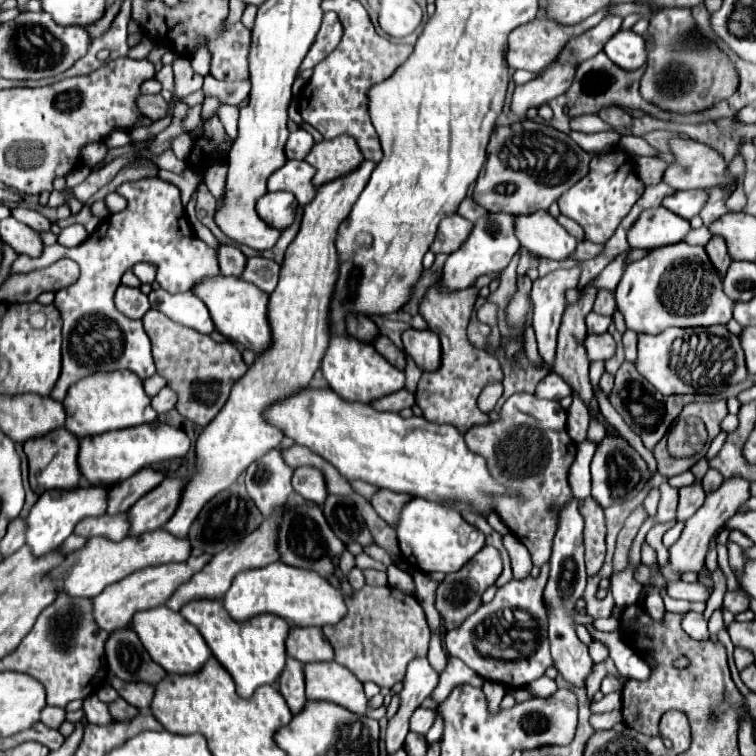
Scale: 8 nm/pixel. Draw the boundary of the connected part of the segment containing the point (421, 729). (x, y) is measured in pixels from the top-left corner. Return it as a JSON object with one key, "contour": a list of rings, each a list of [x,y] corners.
{"contour":[[[428,708],[414,710],[414,714],[410,718],[410,732],[418,732],[418,734],[426,736],[434,724],[434,718],[436,718],[434,710],[428,710]]]}

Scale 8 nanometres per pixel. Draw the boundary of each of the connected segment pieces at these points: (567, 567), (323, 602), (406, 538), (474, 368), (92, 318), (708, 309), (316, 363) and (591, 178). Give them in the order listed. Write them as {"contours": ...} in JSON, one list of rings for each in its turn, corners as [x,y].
{"contours":[[[[572,498],[560,512],[560,526],[554,536],[554,548],[550,556],[550,578],[544,588],[544,608],[548,612],[548,638],[550,654],[554,658],[554,668],[572,688],[586,688],[586,678],[590,676],[594,662],[588,654],[588,646],[582,644],[576,636],[576,622],[572,618],[574,604],[582,598],[586,588],[586,570],[584,570],[584,544],[582,544],[584,520],[578,512],[578,500]]],[[[274,562],[264,568],[240,572],[222,600],[228,614],[238,622],[250,620],[252,616],[264,612],[272,612],[276,616],[282,616],[290,624],[326,626],[326,624],[336,624],[346,616],[344,594],[338,588],[334,588],[318,572],[294,568],[284,562]]],[[[412,498],[402,514],[400,524],[396,528],[398,544],[402,550],[404,560],[414,566],[428,572],[458,572],[476,552],[484,548],[484,534],[470,526],[454,508],[438,506],[436,502],[426,502],[424,498]]],[[[436,284],[428,290],[426,298],[420,304],[420,314],[428,322],[428,328],[434,330],[440,338],[442,360],[440,360],[438,370],[430,374],[422,374],[418,382],[418,392],[416,392],[418,406],[426,420],[436,422],[436,424],[452,424],[460,434],[466,434],[470,426],[490,422],[490,416],[478,410],[476,400],[486,384],[502,382],[500,362],[488,352],[474,348],[466,336],[466,326],[468,326],[476,298],[478,298],[478,288],[442,294]]],[[[142,178],[118,186],[116,192],[128,200],[128,206],[122,212],[104,218],[80,246],[46,246],[42,256],[32,260],[54,262],[60,258],[72,258],[80,264],[78,282],[54,294],[54,306],[60,310],[64,320],[62,374],[50,392],[50,396],[58,402],[64,400],[74,382],[90,376],[96,370],[110,372],[128,368],[142,380],[156,374],[150,340],[142,328],[142,320],[130,320],[114,306],[114,292],[120,286],[120,278],[126,270],[138,262],[154,264],[158,268],[156,280],[160,288],[172,294],[190,290],[196,278],[220,274],[216,250],[194,234],[180,202],[180,190],[172,182],[160,178]]],[[[686,242],[670,244],[648,252],[642,260],[630,262],[624,270],[624,276],[616,288],[616,308],[622,312],[626,328],[634,332],[658,334],[670,326],[696,328],[696,326],[714,326],[726,324],[732,318],[734,302],[722,290],[722,278],[714,270],[706,250],[702,246],[688,246]]],[[[366,160],[358,170],[354,170],[346,178],[338,178],[330,184],[324,184],[322,188],[318,188],[316,198],[304,208],[300,232],[286,250],[278,286],[268,300],[270,326],[274,328],[274,346],[270,346],[270,350],[266,350],[262,358],[256,358],[254,364],[248,366],[248,372],[240,378],[238,384],[232,386],[232,394],[224,408],[198,436],[198,468],[184,488],[176,514],[162,526],[170,534],[180,538],[188,536],[190,524],[214,494],[234,484],[236,478],[254,460],[266,454],[266,450],[280,446],[284,434],[264,420],[264,412],[270,404],[306,388],[314,372],[320,368],[322,354],[326,352],[330,340],[330,296],[338,278],[338,254],[334,246],[336,230],[340,222],[350,214],[374,166],[374,162]]],[[[608,146],[602,152],[590,152],[590,172],[586,178],[578,180],[570,190],[566,190],[562,198],[558,198],[558,206],[564,216],[572,218],[584,228],[586,240],[604,244],[618,228],[618,222],[622,222],[622,218],[626,218],[626,214],[632,210],[644,188],[646,186],[638,176],[636,162],[620,146]]]]}

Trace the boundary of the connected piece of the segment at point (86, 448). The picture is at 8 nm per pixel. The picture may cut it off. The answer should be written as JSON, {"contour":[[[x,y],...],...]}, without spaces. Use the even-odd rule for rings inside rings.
{"contour":[[[152,422],[146,426],[112,430],[98,436],[94,434],[94,438],[82,438],[80,454],[78,454],[78,468],[82,470],[82,476],[92,486],[112,486],[130,478],[134,472],[154,462],[186,456],[188,448],[190,448],[190,438],[182,430],[168,426],[164,422]]]}

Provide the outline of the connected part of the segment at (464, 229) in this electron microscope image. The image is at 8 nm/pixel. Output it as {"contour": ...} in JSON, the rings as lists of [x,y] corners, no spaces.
{"contour":[[[458,214],[442,220],[442,228],[438,230],[436,240],[434,240],[434,244],[432,244],[430,250],[434,254],[440,254],[440,252],[450,254],[450,252],[458,250],[466,242],[466,238],[470,236],[472,226],[474,224],[470,220],[466,220],[466,218],[458,216]]]}

